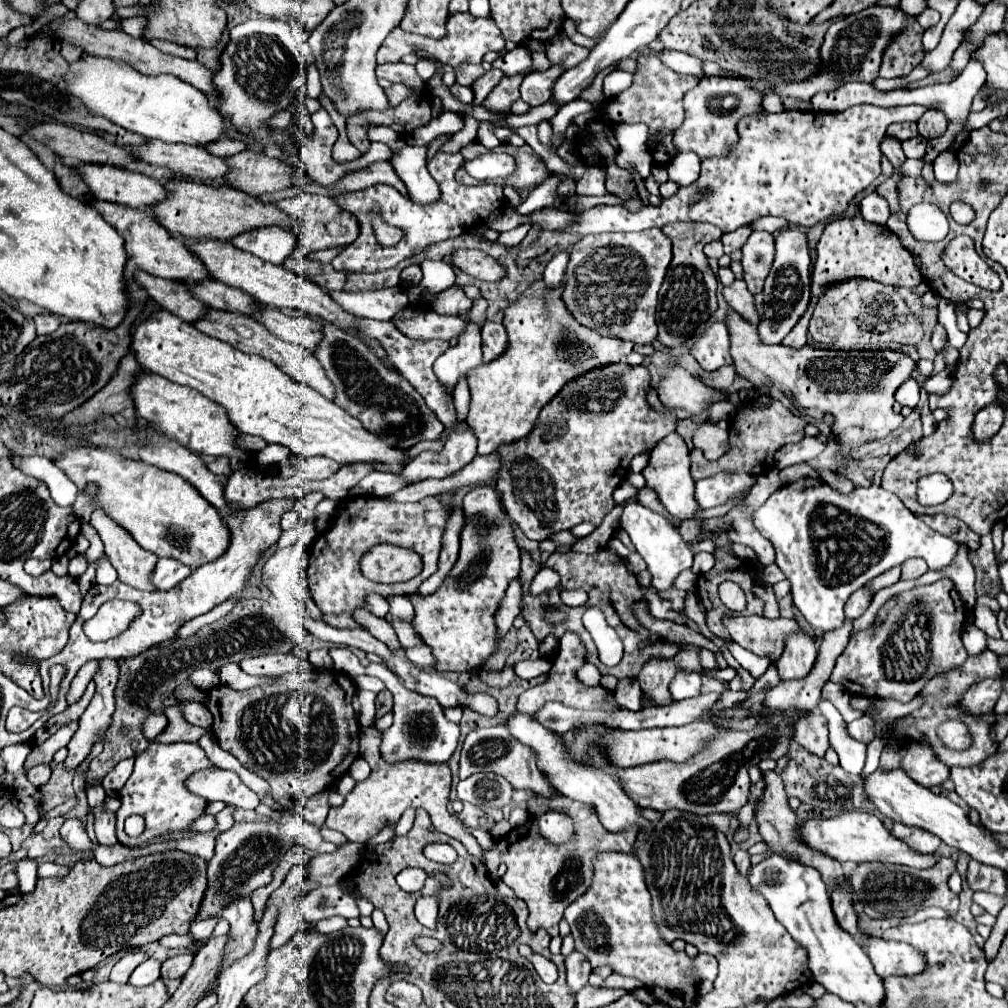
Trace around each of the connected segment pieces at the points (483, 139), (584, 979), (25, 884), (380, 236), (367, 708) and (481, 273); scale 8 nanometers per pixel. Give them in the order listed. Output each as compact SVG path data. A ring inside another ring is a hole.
M480 121L480 125L478 125L478 139L480 139L480 143L486 149L492 149L492 147L496 147L500 143L496 139L496 135L494 135L494 129L496 127L500 127L500 125L498 123L492 123L492 121Z
M574 951L572 955L566 957L566 981L568 981L570 989L572 989L572 995L576 995L578 989L588 983L590 971L592 971L590 963L578 951Z
M26 857L26 859L20 859L20 861L14 861L14 867L16 867L20 893L30 893L36 885L36 873L38 873L36 861Z
M372 209L372 217L373 217L373 225L374 225L374 231L376 238L378 240L378 243L383 247L393 246L402 237L402 233L398 231L398 228L392 227L391 225L388 225L387 223L384 223L384 221L380 221L380 215L378 215L378 209Z
M358 691L352 699L356 717L362 727L372 725L372 721L374 721L374 699L376 699L376 693L372 693L372 691Z
M454 249L450 257L454 267L476 279L498 281L500 277L504 277L504 269L496 263L496 259L480 249Z

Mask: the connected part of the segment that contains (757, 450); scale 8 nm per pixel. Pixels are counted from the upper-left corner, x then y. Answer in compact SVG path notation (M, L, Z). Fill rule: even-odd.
M770 399L768 405L758 407L754 401L746 401L738 407L736 415L730 419L730 429L728 429L728 451L718 459L718 461L708 461L700 449L690 451L692 459L692 477L704 479L712 477L714 473L750 473L754 477L768 473L770 469L776 467L774 453L788 443L798 443L804 437L804 427L806 421L804 417L798 417L790 413L780 401Z

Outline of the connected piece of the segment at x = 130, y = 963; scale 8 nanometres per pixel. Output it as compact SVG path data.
M140 949L126 953L112 969L110 979L114 979L116 983L126 983L130 973L134 971L141 963L143 963L143 951Z

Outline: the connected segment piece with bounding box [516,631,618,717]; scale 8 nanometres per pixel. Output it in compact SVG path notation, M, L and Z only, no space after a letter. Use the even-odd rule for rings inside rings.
M566 631L564 637L560 639L560 651L552 663L552 669L548 671L548 679L532 689L526 689L518 701L516 701L516 713L526 713L530 717L534 717L534 713L538 713L538 709L542 709L542 705L546 705L548 701L558 701L566 707L572 709L618 709L618 705L614 705L614 693L604 689L602 685L594 685L588 687L578 679L578 669L585 663L584 656L586 648L580 637L574 631Z

